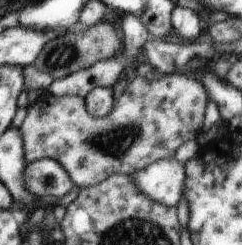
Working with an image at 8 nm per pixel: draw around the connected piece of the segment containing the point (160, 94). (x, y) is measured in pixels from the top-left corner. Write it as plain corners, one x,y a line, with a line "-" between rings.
188,72
159,75
159,78
151,82
137,75
127,84
127,88
123,90
121,98
113,106
109,115
97,118
87,112
85,97
77,95
57,97
47,91
34,104
26,108
26,118
20,127
25,160
27,163
43,158
57,160
69,174
71,181
79,187
97,186
107,178
111,178
113,174
133,175
153,162
175,159
177,150
185,142
198,138
205,122
207,97
201,82

